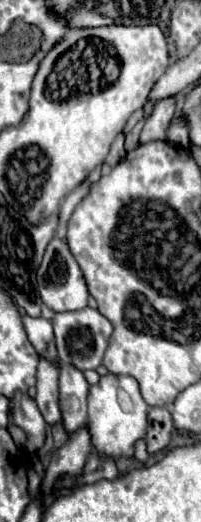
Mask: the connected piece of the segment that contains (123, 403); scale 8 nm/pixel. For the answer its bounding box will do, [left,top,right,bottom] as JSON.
[87,374,147,458]

